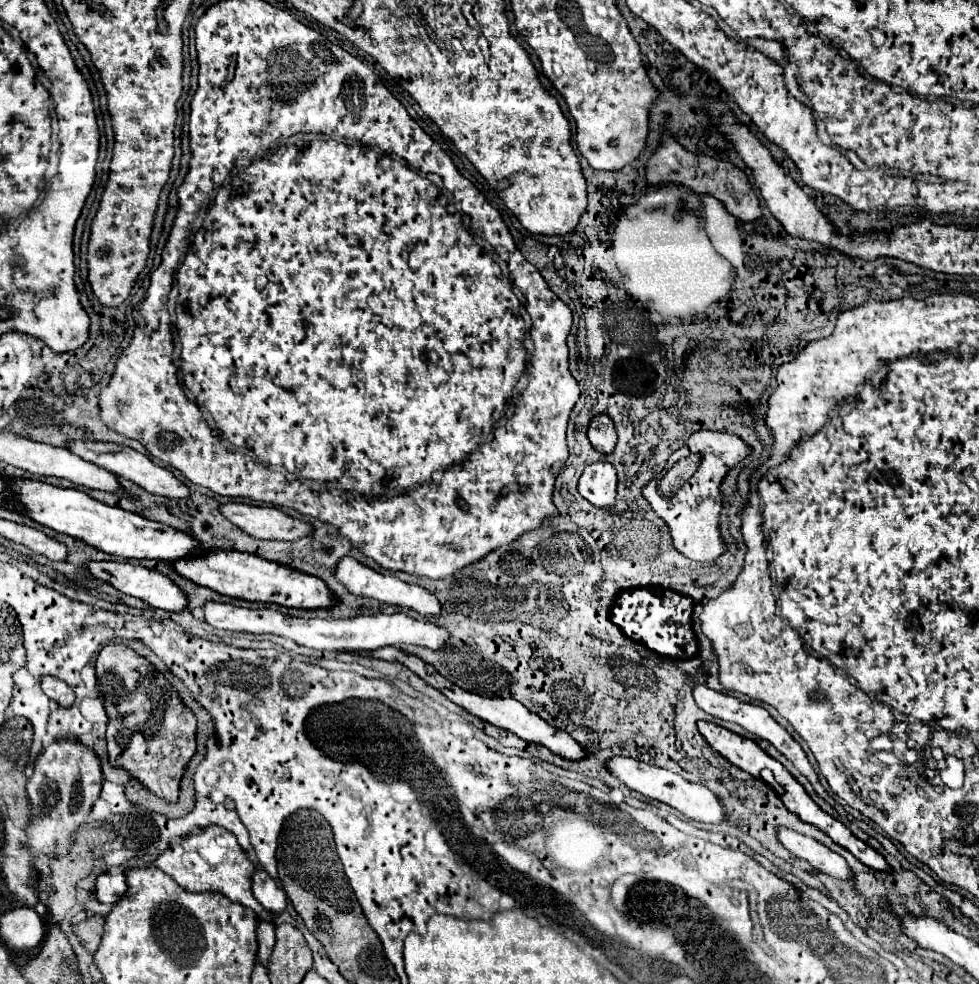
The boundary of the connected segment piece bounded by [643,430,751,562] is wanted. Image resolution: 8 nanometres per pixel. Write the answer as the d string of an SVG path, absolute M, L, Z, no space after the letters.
M699 430L691 434L691 438L687 440L683 448L673 452L667 464L675 464L681 456L689 456L689 452L701 454L703 462L697 468L697 472L681 486L679 492L675 492L669 498L661 496L657 488L657 480L653 480L645 486L643 496L651 504L651 508L657 512L657 516L661 516L667 522L669 532L673 536L673 546L683 556L697 560L697 562L713 562L715 558L727 552L727 542L719 532L719 516L721 516L721 502L723 502L721 484L723 484L723 478L729 474L729 470L751 454L751 446L735 434Z

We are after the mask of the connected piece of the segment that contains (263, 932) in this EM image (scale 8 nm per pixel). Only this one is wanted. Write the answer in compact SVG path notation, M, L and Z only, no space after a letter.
M261 920L261 922L259 922L259 928L257 928L257 940L259 940L257 958L259 958L259 962L267 968L267 966L269 966L271 952L273 952L273 944L275 944L275 926L273 926L273 924L265 924L265 922Z

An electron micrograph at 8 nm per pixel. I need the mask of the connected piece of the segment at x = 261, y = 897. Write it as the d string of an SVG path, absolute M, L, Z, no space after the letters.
M255 870L255 874L253 874L253 894L273 914L285 910L285 906L287 906L285 892L279 888L279 884L265 870Z

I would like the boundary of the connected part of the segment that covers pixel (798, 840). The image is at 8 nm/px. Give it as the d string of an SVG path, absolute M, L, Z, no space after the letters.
M781 828L779 840L791 854L795 854L801 860L807 860L815 870L819 870L831 878L837 878L837 880L853 880L855 878L855 874L847 866L845 858L831 852L821 842L815 842L815 838Z

